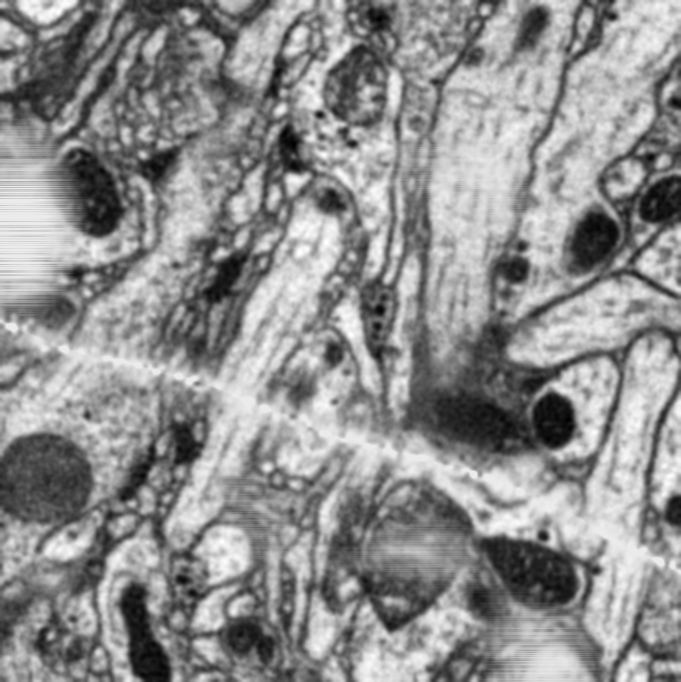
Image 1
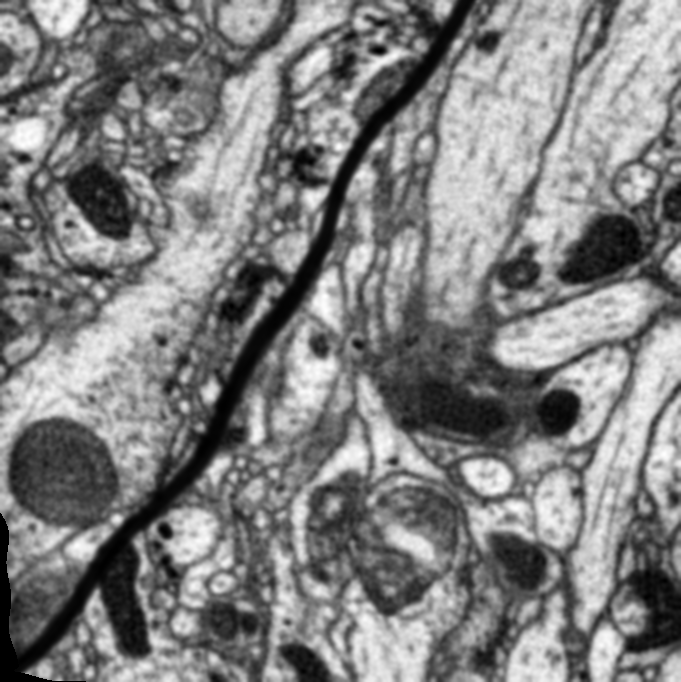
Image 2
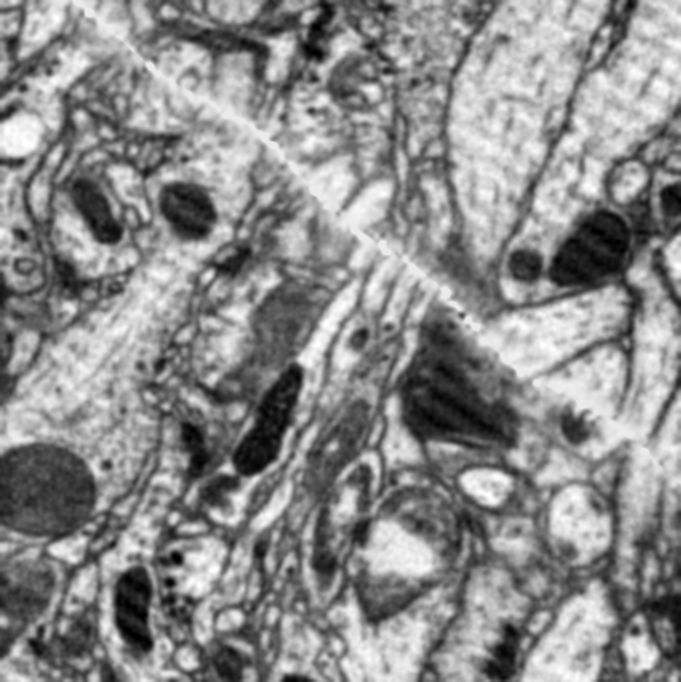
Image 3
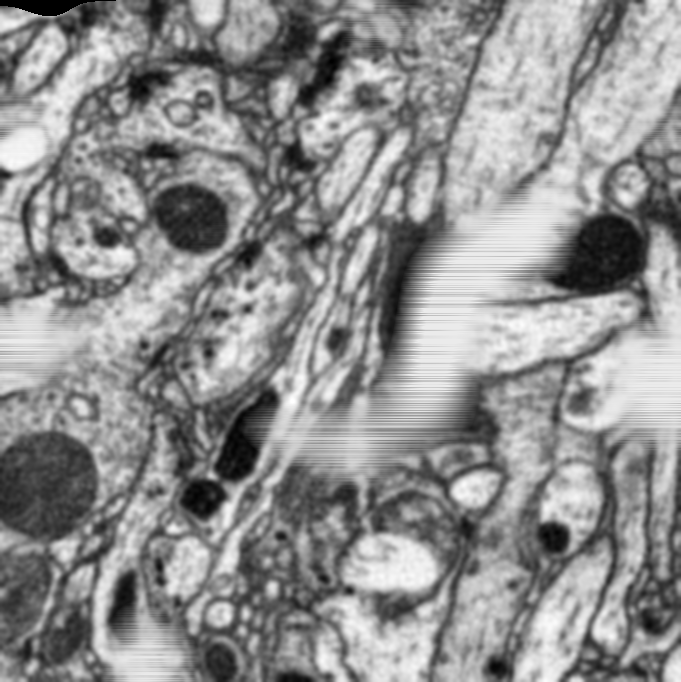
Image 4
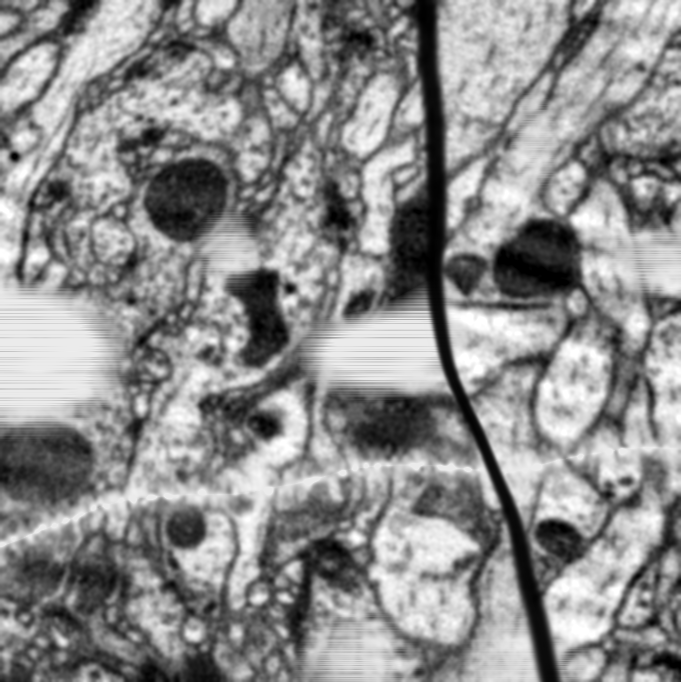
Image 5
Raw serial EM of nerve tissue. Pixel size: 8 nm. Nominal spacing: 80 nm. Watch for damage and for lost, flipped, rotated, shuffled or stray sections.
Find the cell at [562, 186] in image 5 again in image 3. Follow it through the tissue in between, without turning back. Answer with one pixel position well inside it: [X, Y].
[627, 180]

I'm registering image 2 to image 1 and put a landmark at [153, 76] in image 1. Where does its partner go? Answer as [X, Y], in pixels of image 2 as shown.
[164, 91]

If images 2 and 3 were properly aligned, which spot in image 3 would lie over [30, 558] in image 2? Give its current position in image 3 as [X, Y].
[8, 562]

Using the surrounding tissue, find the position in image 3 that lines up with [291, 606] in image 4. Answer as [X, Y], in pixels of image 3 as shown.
[298, 610]

